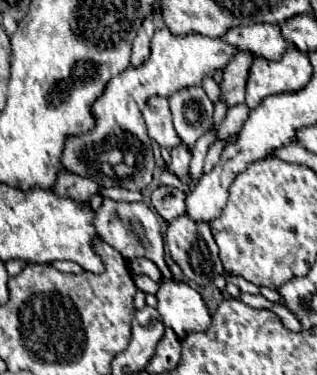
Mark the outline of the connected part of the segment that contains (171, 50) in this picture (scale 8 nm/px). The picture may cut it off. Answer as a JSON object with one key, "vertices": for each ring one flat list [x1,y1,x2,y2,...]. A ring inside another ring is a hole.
{"vertices":[[166,27,156,29,152,37,152,53,140,67,128,67,124,73,110,79,104,95,94,103,92,111,96,117,96,127,80,137,70,137,62,153,62,167,70,173,86,175,96,179,102,187,126,187,142,191,152,183,154,155,150,137,142,119,142,107,152,95,170,97,172,93,202,85,206,75,222,71,234,57,238,49,228,45,222,37,202,37,198,33,174,37],[132,177,132,185,122,185,122,179]]}

